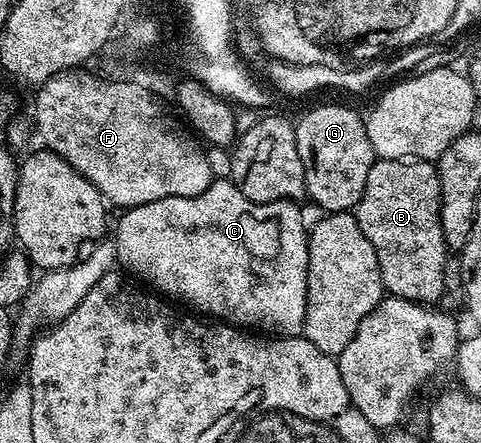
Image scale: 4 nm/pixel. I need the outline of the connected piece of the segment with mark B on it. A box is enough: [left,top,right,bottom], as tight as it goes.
[356,159,448,307]

